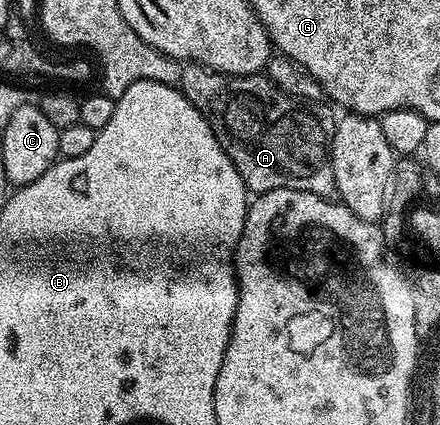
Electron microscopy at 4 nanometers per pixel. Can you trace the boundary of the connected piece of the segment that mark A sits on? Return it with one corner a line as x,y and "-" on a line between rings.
204,70
196,78
198,90
193,95
194,105
207,118
212,118
214,135
230,155
242,181
251,193
261,194
272,190
310,191
323,197
335,195
333,162
331,160
331,141
328,132
310,112
301,108
297,99
279,88
266,74
253,76
224,76

